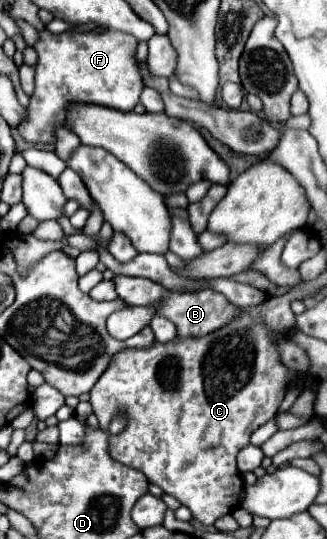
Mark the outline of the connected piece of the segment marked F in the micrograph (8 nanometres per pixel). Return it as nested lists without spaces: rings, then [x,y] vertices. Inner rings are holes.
[[[39,32],[35,50],[39,54],[35,72],[35,92],[27,116],[17,126],[21,138],[31,144],[55,144],[55,128],[67,128],[67,104],[103,104],[131,112],[142,91],[142,78],[136,63],[137,40],[123,32]]]

